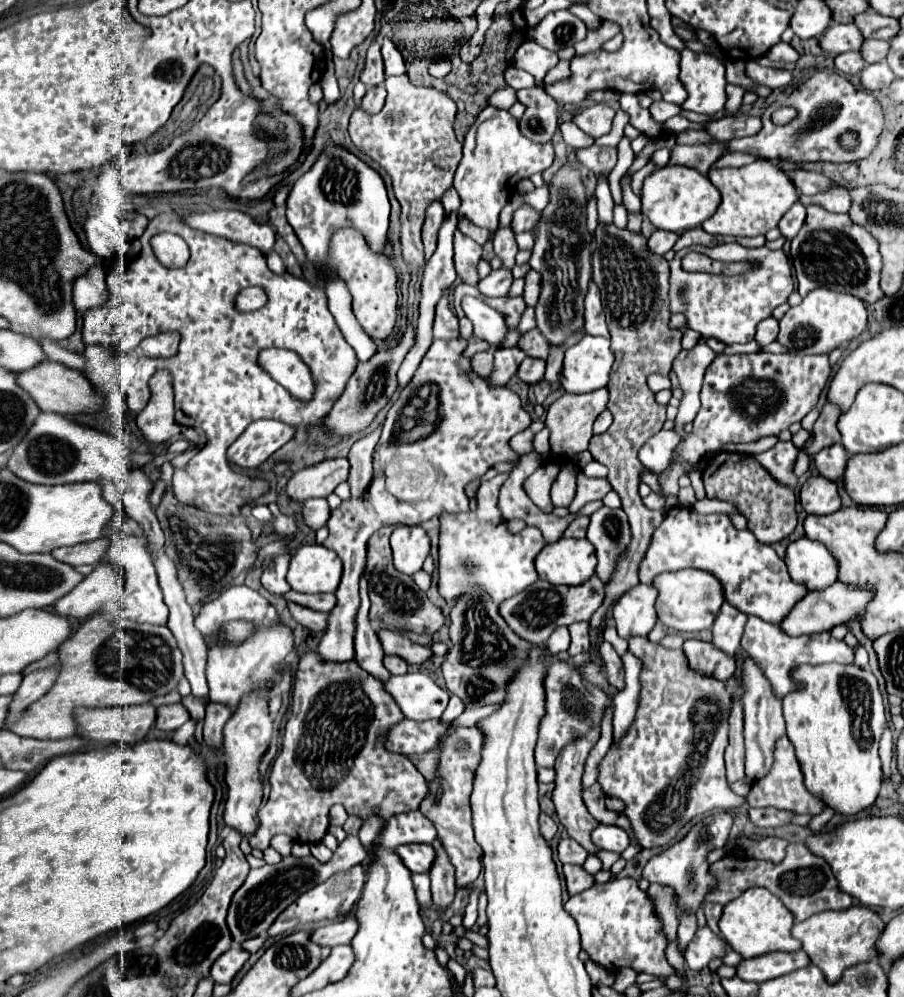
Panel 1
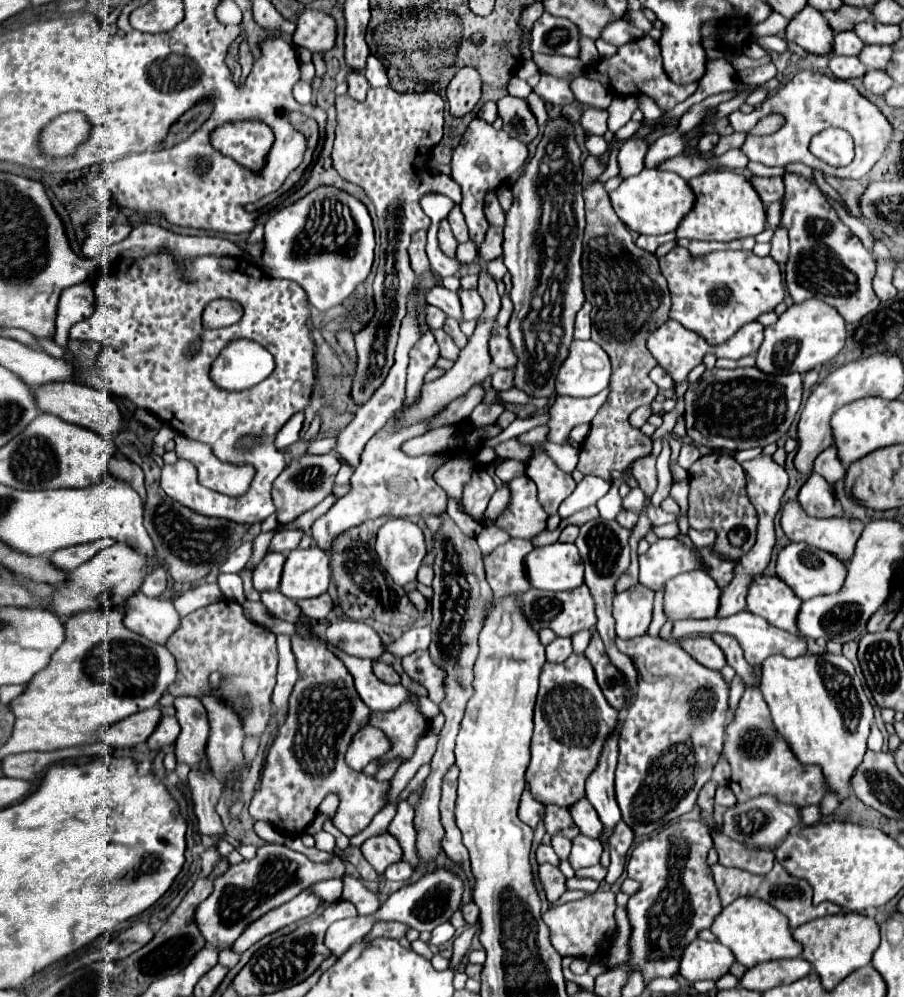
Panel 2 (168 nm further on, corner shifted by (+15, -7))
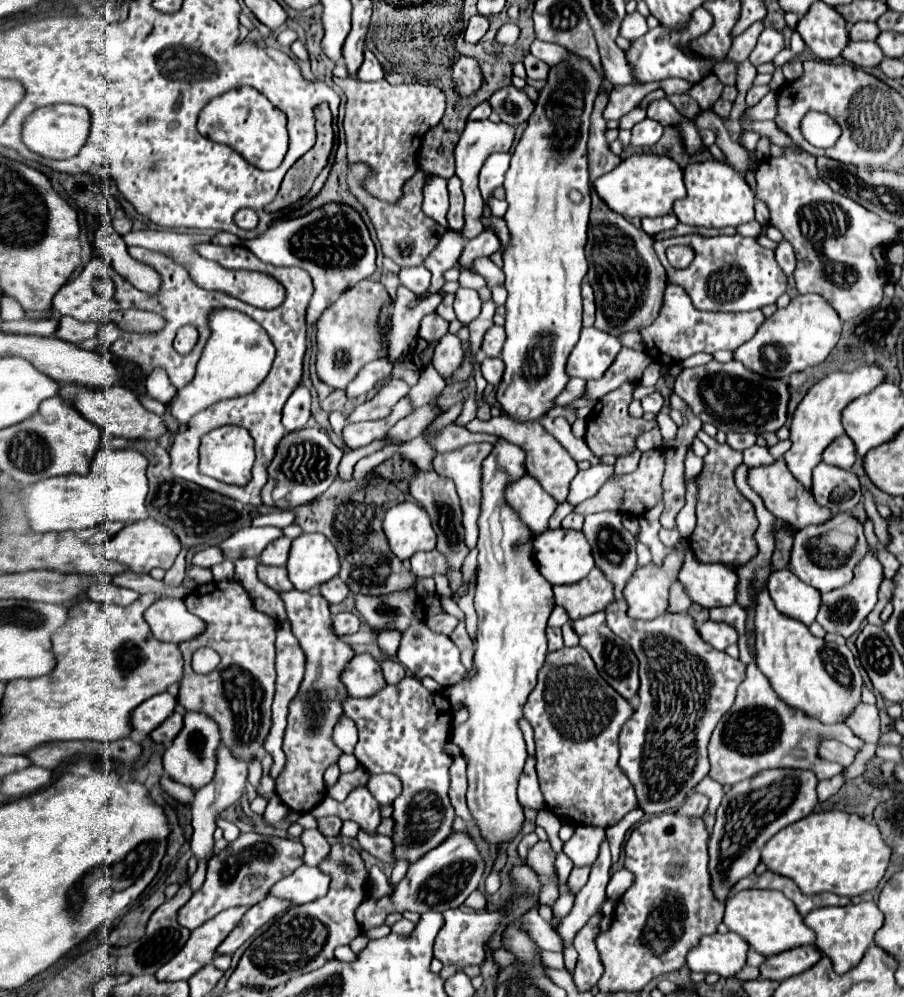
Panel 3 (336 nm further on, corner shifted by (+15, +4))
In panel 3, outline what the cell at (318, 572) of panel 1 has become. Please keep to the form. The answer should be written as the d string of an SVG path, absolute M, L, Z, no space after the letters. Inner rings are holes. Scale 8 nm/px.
M302 534L292 540L286 568L296 590L316 590L340 572L338 552L326 536Z

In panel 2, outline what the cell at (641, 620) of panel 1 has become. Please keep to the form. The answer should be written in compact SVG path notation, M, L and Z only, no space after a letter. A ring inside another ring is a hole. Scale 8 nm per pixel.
M640 583L618 593L614 599L616 635L620 639L644 635L652 621L652 603L654 593Z

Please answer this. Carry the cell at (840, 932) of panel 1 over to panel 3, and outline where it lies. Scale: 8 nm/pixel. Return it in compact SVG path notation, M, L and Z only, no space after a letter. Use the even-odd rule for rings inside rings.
M856 902L844 908L818 908L804 916L804 924L816 932L816 948L832 960L838 974L848 972L862 960L864 952L874 944L874 934L882 928L882 920L884 916L876 902Z

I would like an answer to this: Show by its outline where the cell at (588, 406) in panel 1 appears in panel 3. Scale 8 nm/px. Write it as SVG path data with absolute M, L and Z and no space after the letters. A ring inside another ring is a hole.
M622 348L620 356L616 356L616 360L612 362L612 368L608 368L608 372L600 380L588 380L584 398L600 400L604 394L616 390L624 382L640 380L642 372L650 362L652 358L648 354L636 352L632 348Z

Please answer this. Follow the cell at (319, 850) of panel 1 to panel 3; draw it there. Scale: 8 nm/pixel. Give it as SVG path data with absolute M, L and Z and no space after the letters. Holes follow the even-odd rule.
M304 830L304 834L300 836L300 842L306 848L306 864L308 866L318 866L318 862L322 858L326 858L332 848L330 842L326 840L326 836L320 834L318 830Z

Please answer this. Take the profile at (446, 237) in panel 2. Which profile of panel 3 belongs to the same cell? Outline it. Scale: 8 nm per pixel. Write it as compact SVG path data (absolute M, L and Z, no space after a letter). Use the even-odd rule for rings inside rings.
M434 176L426 186L424 186L424 204L422 210L426 216L436 220L440 226L448 228L448 190L446 190L446 180L440 176Z

